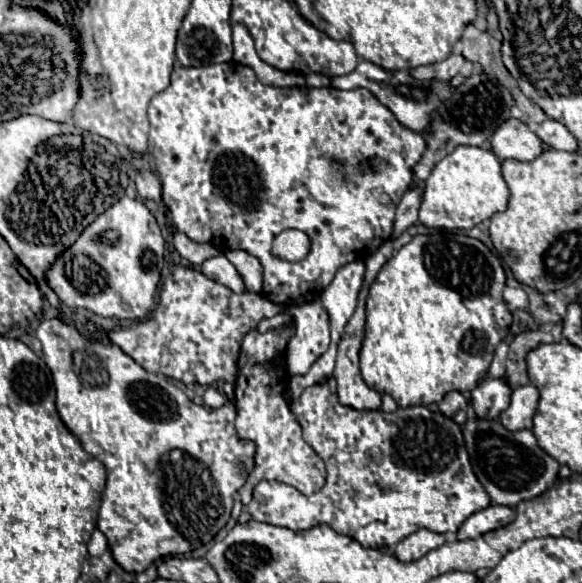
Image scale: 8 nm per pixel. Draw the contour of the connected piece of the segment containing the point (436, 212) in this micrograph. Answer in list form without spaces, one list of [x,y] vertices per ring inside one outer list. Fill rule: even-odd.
[[[459,145],[455,147],[453,153],[445,155],[431,171],[431,175],[425,179],[425,189],[421,197],[421,207],[419,207],[419,221],[425,227],[437,227],[437,229],[471,229],[479,225],[481,221],[489,219],[497,211],[505,211],[509,201],[509,189],[507,183],[501,175],[501,163],[499,159],[481,147],[469,147],[469,145]]]

